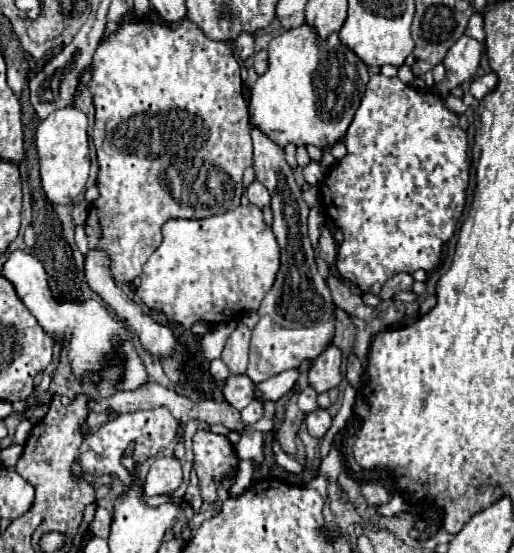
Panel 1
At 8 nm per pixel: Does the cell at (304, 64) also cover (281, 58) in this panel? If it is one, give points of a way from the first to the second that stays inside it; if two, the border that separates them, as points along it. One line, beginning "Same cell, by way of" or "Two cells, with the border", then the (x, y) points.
Same cell, by way of (293, 59)

